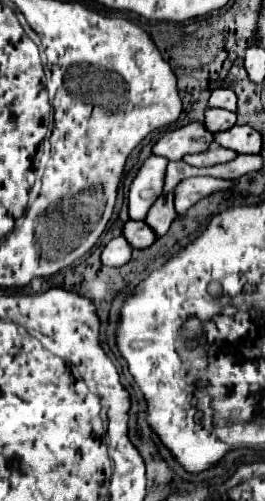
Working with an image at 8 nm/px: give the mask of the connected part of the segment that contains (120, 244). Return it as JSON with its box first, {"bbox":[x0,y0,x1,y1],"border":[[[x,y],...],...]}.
{"bbox":[101,236,133,266],"border":[[[123,236],[113,238],[101,252],[101,262],[105,266],[123,266],[133,258],[133,248],[129,242],[125,242]]]}

